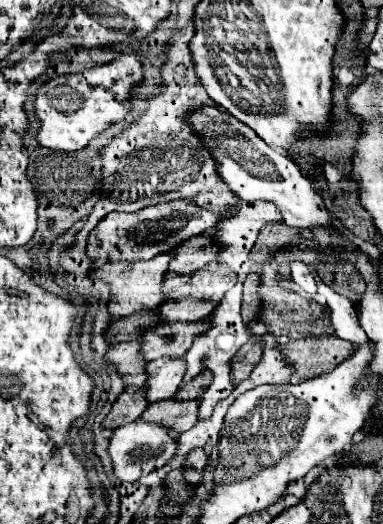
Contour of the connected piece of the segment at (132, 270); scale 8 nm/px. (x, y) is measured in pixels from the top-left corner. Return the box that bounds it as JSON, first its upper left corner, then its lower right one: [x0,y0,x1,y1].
[92,254,172,318]

